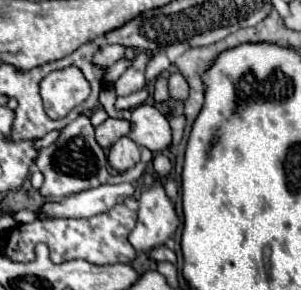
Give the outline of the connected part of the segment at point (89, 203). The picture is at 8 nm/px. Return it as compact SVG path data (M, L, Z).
M132 183L102 185L58 203L46 203L40 209L40 217L94 217L118 203L124 203L124 199L134 197L134 191L136 187Z

